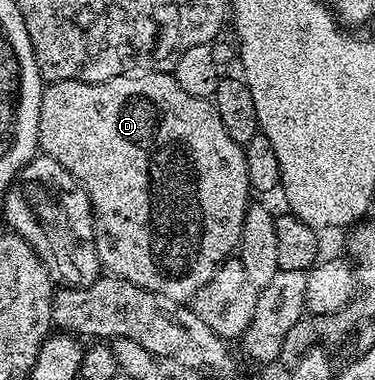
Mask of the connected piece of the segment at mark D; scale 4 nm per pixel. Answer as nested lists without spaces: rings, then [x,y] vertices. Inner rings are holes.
[[[145,71],[110,77],[106,81],[97,83],[63,79],[57,83],[47,84],[40,102],[38,141],[39,150],[54,161],[58,161],[58,165],[66,168],[86,189],[92,206],[92,219],[96,222],[96,252],[100,258],[101,268],[109,276],[124,278],[146,290],[180,301],[184,299],[182,298],[184,294],[185,296],[189,294],[187,281],[180,279],[187,271],[194,270],[199,263],[215,264],[225,253],[237,250],[242,233],[242,221],[250,202],[243,146],[236,143],[234,137],[230,137],[230,133],[226,133],[226,125],[222,125],[222,117],[218,117],[216,104],[211,99],[194,97],[186,93],[186,89],[182,89],[182,85],[178,85],[178,81],[171,74],[163,71]]]

